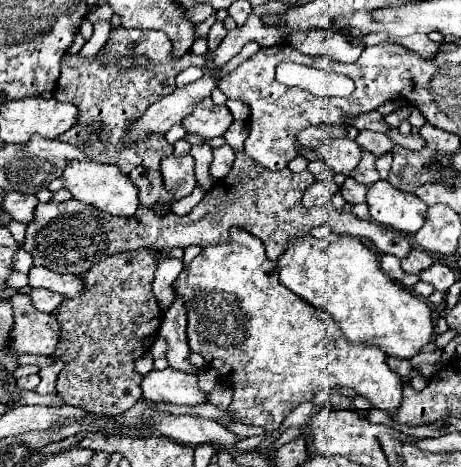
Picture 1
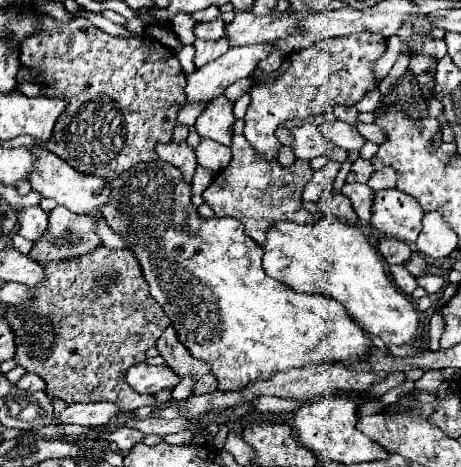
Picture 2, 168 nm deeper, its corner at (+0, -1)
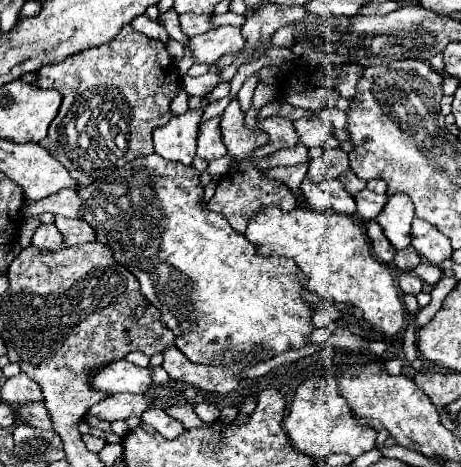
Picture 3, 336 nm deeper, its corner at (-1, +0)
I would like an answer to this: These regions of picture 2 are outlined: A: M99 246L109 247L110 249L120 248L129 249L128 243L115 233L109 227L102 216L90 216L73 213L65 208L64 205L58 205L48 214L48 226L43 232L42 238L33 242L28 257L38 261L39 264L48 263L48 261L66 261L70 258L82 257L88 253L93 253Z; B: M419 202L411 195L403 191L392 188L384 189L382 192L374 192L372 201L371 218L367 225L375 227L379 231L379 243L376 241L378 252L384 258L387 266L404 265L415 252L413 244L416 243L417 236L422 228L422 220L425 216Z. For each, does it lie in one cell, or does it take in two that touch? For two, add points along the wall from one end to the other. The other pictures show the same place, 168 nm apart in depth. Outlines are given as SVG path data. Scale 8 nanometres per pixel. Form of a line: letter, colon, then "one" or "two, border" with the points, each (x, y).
A: two, border (98, 216), (96, 233), (103, 245)
B: two, border (381, 236), (386, 235), (398, 238), (412, 245)

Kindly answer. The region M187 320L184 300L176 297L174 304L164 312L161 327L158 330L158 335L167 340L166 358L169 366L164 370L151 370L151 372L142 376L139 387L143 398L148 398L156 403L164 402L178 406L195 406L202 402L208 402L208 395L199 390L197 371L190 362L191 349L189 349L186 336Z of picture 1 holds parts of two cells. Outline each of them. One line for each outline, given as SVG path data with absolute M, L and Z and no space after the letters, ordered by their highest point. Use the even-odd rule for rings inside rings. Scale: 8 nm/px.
M176 297L174 304L164 312L158 335L167 340L166 358L171 368L183 372L196 373L196 368L191 365L191 349L186 336L187 312L184 300Z
M168 366L164 370L151 370L145 376L142 376L139 387L142 391L142 397L153 400L153 402L164 402L178 406L195 406L202 402L208 402L208 395L204 394L198 387L197 372L183 372L176 368Z

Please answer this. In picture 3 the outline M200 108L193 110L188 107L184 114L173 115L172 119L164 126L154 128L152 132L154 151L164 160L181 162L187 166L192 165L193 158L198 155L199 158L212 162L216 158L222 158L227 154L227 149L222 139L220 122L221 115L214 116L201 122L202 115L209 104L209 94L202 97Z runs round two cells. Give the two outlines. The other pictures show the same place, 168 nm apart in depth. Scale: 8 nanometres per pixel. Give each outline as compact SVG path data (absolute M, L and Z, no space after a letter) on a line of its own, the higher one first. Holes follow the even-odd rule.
M209 94L202 97L200 108L193 110L188 107L184 114L173 115L172 119L164 126L154 128L152 132L154 151L164 160L181 162L187 166L192 165L193 158L196 155L198 127L201 124L202 115L209 104Z
M218 115L201 122L198 127L196 155L207 160L208 163L227 154L222 139L220 122L221 115Z

